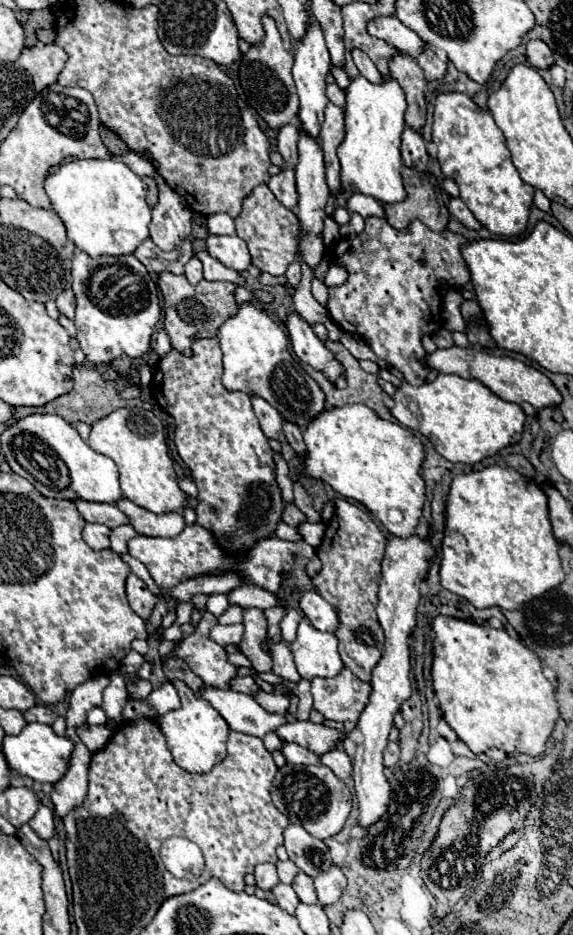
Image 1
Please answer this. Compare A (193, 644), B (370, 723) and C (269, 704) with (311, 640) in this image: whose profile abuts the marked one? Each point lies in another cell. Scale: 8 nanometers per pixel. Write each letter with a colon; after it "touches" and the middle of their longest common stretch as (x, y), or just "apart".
A: apart
B: apart
C: apart

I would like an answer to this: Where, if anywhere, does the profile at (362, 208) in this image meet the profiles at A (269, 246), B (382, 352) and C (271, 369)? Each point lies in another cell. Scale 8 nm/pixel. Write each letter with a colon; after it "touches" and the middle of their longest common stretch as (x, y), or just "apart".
A: apart
B: touches (375, 216)
C: apart

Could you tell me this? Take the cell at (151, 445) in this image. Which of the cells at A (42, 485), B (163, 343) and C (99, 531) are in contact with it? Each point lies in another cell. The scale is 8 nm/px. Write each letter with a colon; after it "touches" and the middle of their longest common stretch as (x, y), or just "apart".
A: touches (112, 461)
B: apart
C: apart

